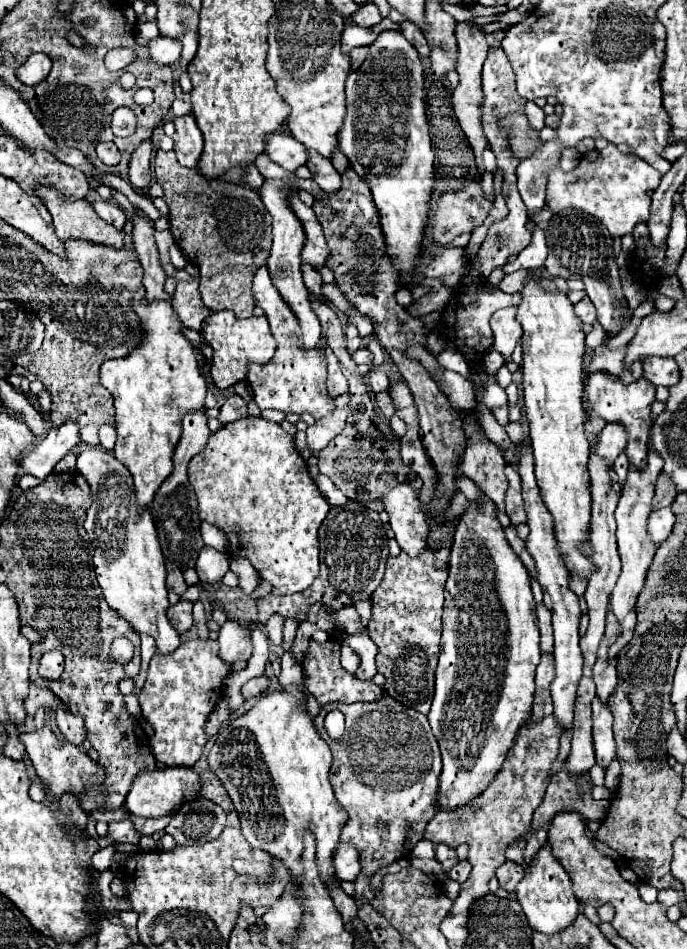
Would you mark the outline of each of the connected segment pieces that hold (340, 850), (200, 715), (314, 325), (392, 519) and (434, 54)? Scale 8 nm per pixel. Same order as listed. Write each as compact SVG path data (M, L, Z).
M339 842L333 858L331 858L331 864L335 868L335 876L339 880L349 880L349 882L355 882L357 874L361 872L361 864L359 864L359 852L353 844L347 844L347 842Z
M185 640L171 654L153 654L145 686L137 694L143 718L155 728L151 752L155 760L169 768L189 768L197 762L209 740L203 724L215 704L221 700L221 686L229 674L229 664L217 656L215 640Z
M265 180L263 186L259 188L259 196L261 196L267 212L273 218L273 248L267 258L267 266L269 266L269 274L271 274L275 288L279 290L281 298L287 302L287 306L293 310L293 314L299 322L299 328L303 332L301 334L303 348L311 350L319 344L321 326L309 306L309 290L305 288L303 278L301 278L301 246L305 244L305 232L303 232L301 222L297 222L297 216L291 214L289 206L285 206L285 194L289 194L289 190L293 190L293 188L281 180Z
M403 484L393 486L381 496L381 502L389 514L389 526L395 532L397 544L409 556L417 556L425 546L427 516L421 512L417 492Z
M429 42L429 46L431 46L431 66L433 66L433 72L445 82L445 74L455 68L453 58L449 58L439 46L433 46L433 42Z

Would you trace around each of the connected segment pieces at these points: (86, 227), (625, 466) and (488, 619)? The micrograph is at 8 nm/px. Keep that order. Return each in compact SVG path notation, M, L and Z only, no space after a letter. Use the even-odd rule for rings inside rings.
M37 186L39 198L45 200L47 210L53 216L55 234L65 242L65 238L85 238L91 242L109 244L113 248L123 246L123 234L97 218L93 206L81 200L69 200L55 186Z
M621 454L615 464L613 464L613 470L617 472L617 478L619 478L619 484L623 486L625 484L625 478L627 478L627 472L629 472L629 460L625 458L625 454Z
M485 498L471 502L467 514L455 530L449 556L449 578L445 584L445 610L441 652L435 672L435 696L427 714L431 730L439 742L443 756L443 772L439 782L439 804L453 808L469 804L501 768L509 746L521 726L531 716L535 692L535 668L541 658L539 626L535 616L535 600L531 582L519 556L505 540L505 532L493 512L493 504Z

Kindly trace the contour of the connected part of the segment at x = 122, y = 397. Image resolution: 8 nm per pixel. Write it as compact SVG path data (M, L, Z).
M137 300L133 310L139 316L141 342L125 356L101 364L101 384L115 400L117 444L113 454L127 466L135 480L137 504L149 506L157 486L173 470L173 446L181 436L181 418L205 402L207 382L199 370L199 350L185 338L183 322L171 300Z

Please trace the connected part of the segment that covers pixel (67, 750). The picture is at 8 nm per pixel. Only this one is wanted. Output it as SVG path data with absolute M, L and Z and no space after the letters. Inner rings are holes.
M43 724L41 728L29 732L21 732L19 740L25 744L25 750L37 770L37 776L45 782L45 788L51 796L61 796L63 792L73 792L75 796L79 796L81 788L85 788L85 782L101 780L101 768L79 746L71 744L63 736L57 736L53 726L49 724Z

